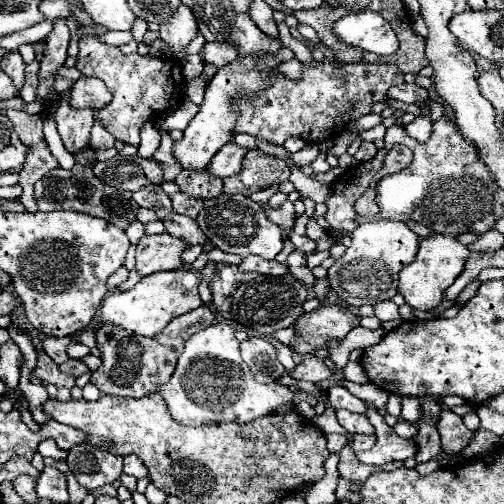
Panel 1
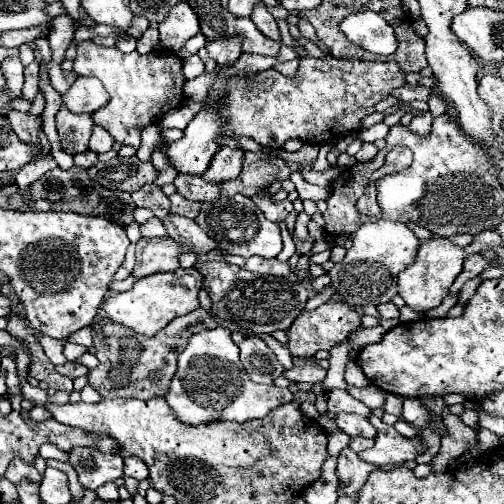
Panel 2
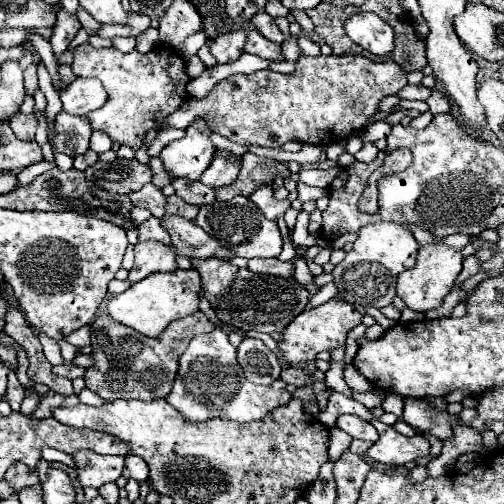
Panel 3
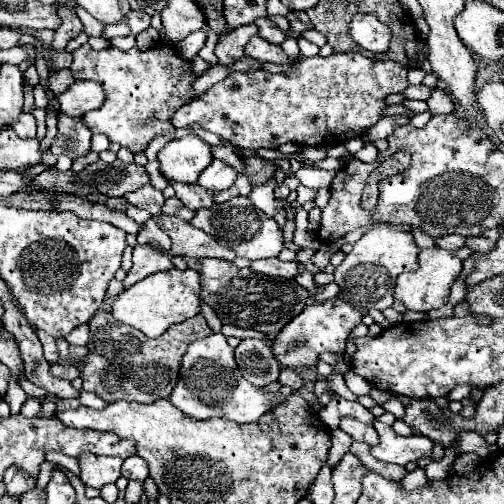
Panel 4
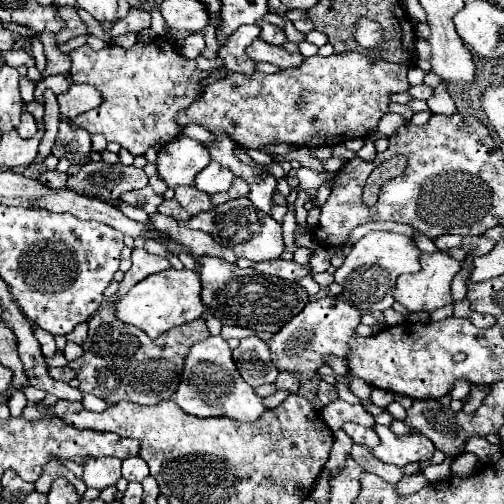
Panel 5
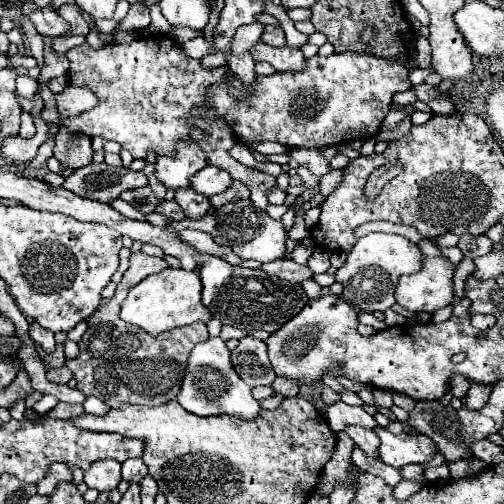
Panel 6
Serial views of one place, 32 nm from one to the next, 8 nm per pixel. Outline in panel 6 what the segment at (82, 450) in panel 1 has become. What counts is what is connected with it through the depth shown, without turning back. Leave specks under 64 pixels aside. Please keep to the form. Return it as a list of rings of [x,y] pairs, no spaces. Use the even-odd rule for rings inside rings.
[[[98,460],[84,472],[84,482],[88,484],[88,488],[96,488],[98,492],[114,490],[120,480],[122,476],[118,460]]]

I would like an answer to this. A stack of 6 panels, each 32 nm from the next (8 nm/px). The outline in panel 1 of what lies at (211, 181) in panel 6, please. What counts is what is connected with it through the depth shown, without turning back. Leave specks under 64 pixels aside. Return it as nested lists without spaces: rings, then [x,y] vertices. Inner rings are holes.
[[[228,142],[214,154],[214,158],[210,162],[210,172],[220,178],[228,178],[228,176],[240,172],[240,164],[242,164],[242,158],[246,156],[246,152],[248,152],[248,148],[242,148],[236,142]]]

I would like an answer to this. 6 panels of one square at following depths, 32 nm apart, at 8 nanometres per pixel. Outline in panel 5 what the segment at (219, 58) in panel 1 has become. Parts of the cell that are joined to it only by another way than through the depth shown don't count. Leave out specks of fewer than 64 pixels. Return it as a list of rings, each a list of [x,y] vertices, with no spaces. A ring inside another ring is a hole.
[[[250,24],[250,26],[240,26],[234,36],[228,36],[228,40],[218,48],[218,56],[224,62],[226,70],[242,72],[250,76],[254,72],[252,60],[246,56],[246,46],[260,34],[260,26]]]

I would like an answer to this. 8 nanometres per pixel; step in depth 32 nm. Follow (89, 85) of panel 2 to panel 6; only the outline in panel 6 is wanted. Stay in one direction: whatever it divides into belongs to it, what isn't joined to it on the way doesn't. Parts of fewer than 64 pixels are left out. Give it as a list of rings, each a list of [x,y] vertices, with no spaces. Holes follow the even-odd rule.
[[[68,86],[64,92],[56,94],[56,104],[60,118],[74,118],[90,108],[96,106],[96,96],[92,88],[80,88],[80,86]]]

